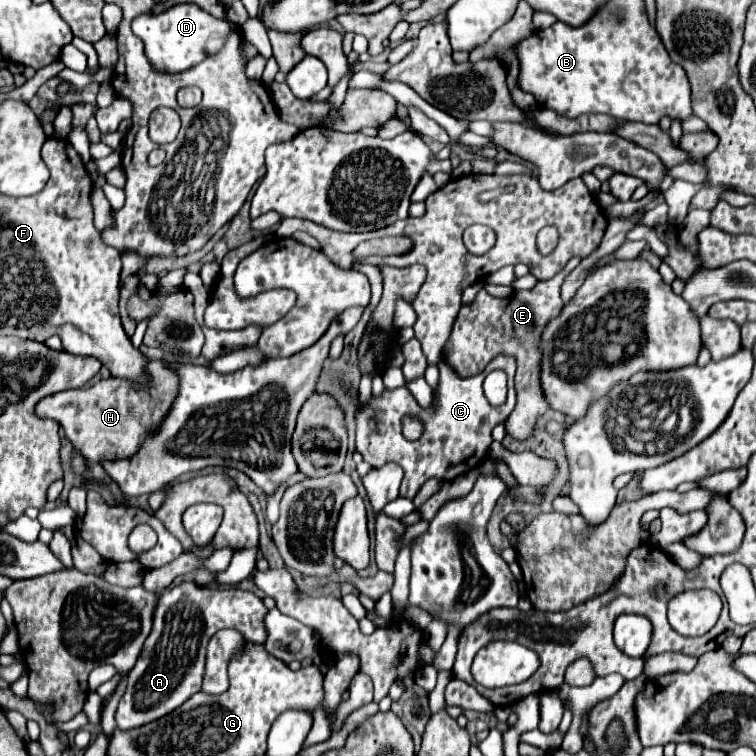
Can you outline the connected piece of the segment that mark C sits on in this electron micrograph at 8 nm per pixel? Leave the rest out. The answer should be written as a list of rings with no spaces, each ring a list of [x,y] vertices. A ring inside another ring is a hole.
[[[499,355],[497,359],[493,359],[485,367],[483,373],[479,373],[477,377],[469,377],[469,379],[459,377],[445,361],[441,361],[439,363],[439,393],[435,397],[435,407],[431,411],[421,409],[407,387],[385,391],[381,397],[373,397],[367,409],[359,409],[357,451],[375,469],[383,467],[385,463],[401,465],[405,471],[401,497],[407,497],[407,499],[413,499],[419,487],[429,477],[451,481],[453,477],[473,469],[477,461],[485,459],[485,455],[488,455],[489,445],[493,442],[491,434],[493,427],[505,421],[515,407],[513,375],[515,375],[515,359],[505,357],[505,355]],[[495,369],[507,371],[509,393],[507,393],[507,403],[501,407],[491,407],[483,395],[483,379],[487,377],[487,373]],[[443,375],[451,375],[451,379]],[[403,417],[415,417],[423,423],[423,435],[417,441],[409,441],[403,437],[401,433]]]

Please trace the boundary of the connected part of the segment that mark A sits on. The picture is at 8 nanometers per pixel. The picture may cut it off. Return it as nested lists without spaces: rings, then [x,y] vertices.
[[[185,581],[175,589],[163,591],[153,615],[151,635],[147,637],[143,651],[129,673],[127,691],[119,701],[117,727],[121,731],[129,731],[157,721],[197,693],[205,671],[207,641],[219,629],[235,629],[249,641],[263,643],[265,627],[261,627],[261,619],[265,617],[265,611],[267,607],[255,593],[237,587],[201,587]]]

